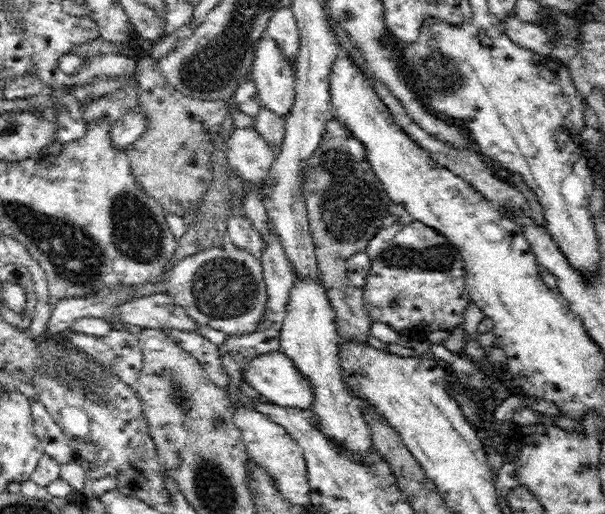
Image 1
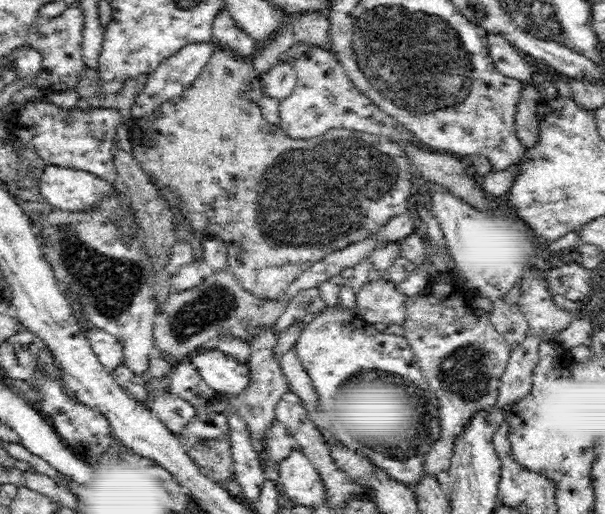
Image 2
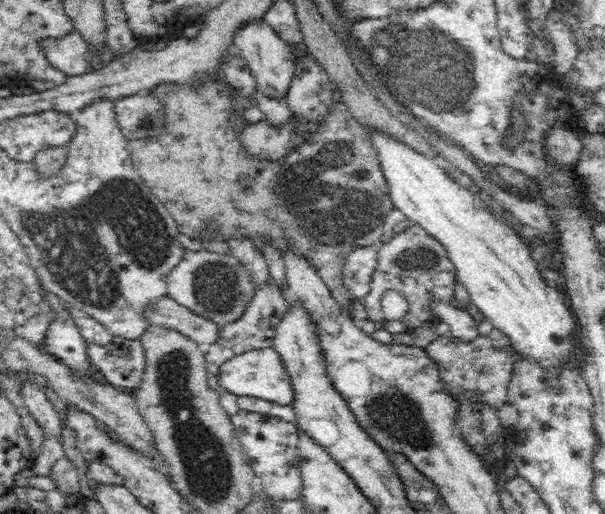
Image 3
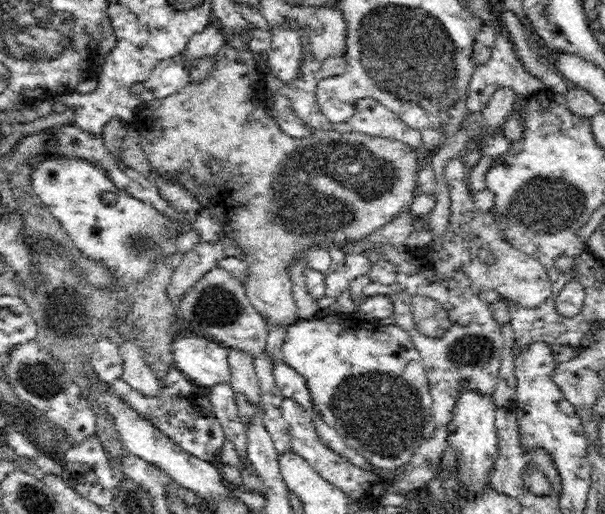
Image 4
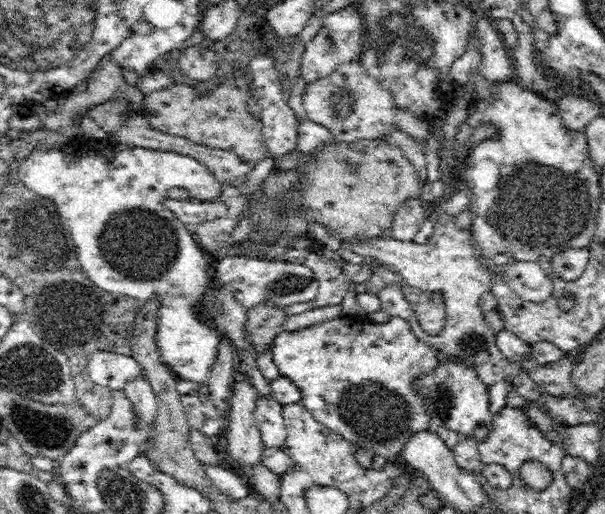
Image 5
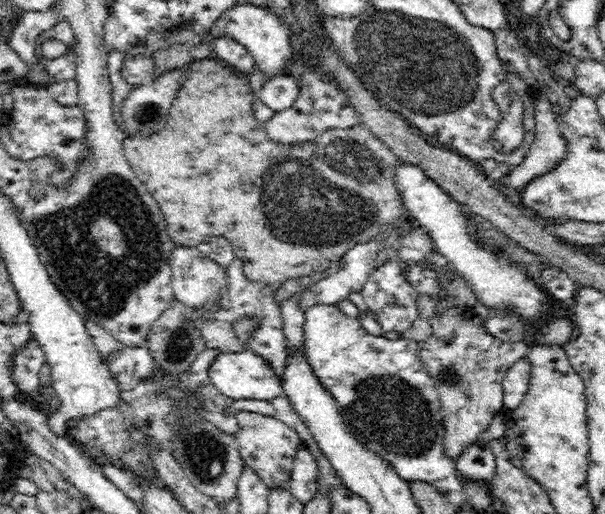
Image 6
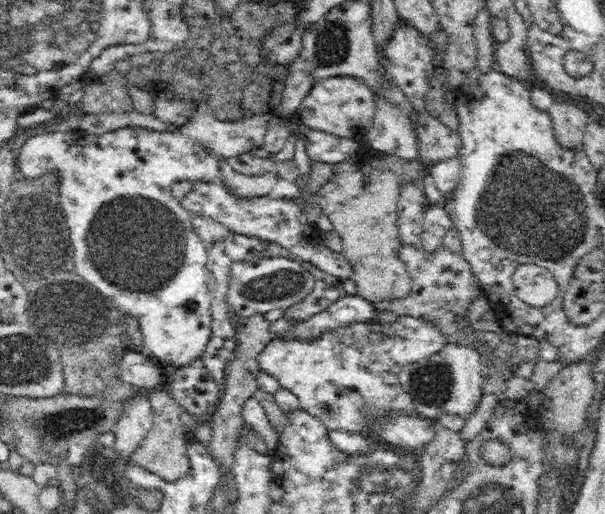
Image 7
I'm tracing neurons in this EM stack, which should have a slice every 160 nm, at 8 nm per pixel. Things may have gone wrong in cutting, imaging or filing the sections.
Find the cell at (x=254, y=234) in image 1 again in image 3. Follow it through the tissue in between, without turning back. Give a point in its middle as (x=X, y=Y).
(x=242, y=249)

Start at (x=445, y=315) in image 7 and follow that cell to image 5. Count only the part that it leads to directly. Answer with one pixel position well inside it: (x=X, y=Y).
(x=447, y=264)

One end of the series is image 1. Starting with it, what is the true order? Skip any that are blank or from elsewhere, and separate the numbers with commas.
1, 3, 6, 2, 4, 5, 7

